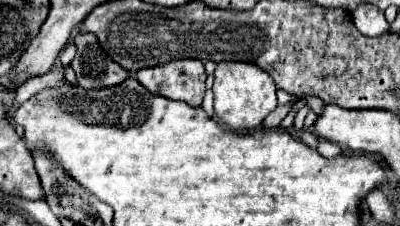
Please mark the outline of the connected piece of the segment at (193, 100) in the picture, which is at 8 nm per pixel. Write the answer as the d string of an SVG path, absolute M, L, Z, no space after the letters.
M175 60L155 68L143 68L135 78L153 94L201 106L205 92L205 68L201 60Z

